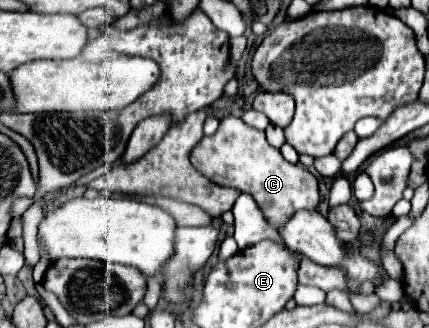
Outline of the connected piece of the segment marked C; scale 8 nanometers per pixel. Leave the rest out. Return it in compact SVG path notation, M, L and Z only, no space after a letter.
M224 117L218 131L212 137L204 137L190 157L192 165L210 181L252 195L266 221L276 229L282 229L292 213L298 213L300 209L314 211L320 203L316 177L304 165L288 163L280 151L266 141L264 131L246 125L238 117Z

